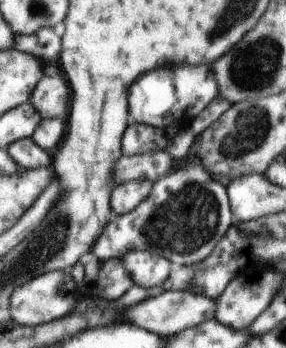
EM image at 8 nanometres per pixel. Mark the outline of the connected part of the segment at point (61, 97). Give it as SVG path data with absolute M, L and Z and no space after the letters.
M39 78L30 95L30 104L38 111L41 119L61 119L67 112L69 90L61 78Z

